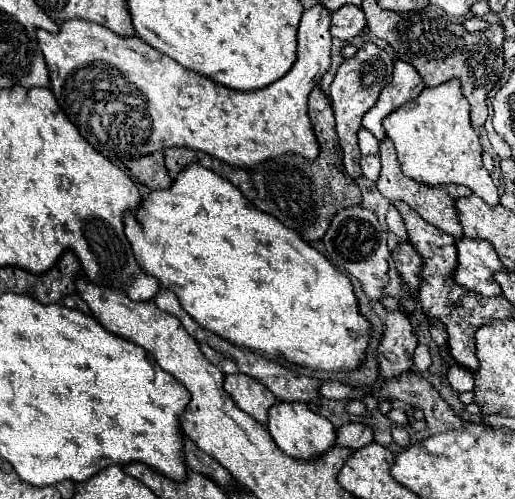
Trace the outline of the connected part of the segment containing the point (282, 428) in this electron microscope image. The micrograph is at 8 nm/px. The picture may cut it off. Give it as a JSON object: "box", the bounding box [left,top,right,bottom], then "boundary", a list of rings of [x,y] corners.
{"box":[267,402,335,460],"boundary":[[[277,402],[277,404],[273,404],[271,412],[269,412],[267,430],[273,436],[275,444],[287,456],[301,458],[301,460],[307,460],[307,458],[313,458],[313,456],[317,456],[321,452],[327,452],[333,446],[333,440],[335,440],[333,424],[327,418],[315,414],[303,402]]]}

